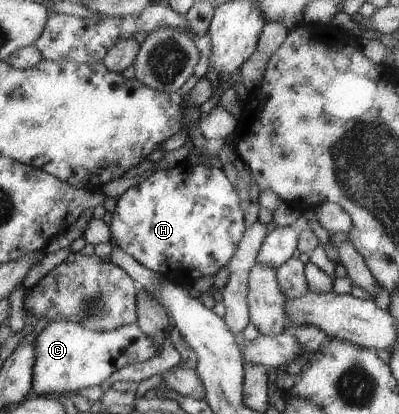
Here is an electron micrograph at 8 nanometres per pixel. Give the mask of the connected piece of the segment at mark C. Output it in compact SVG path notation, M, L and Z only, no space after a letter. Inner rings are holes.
M68 319L50 321L33 342L36 347L34 377L31 392L37 395L76 393L94 385L101 385L121 368L148 361L160 353L137 323L120 325L118 329L99 331Z

